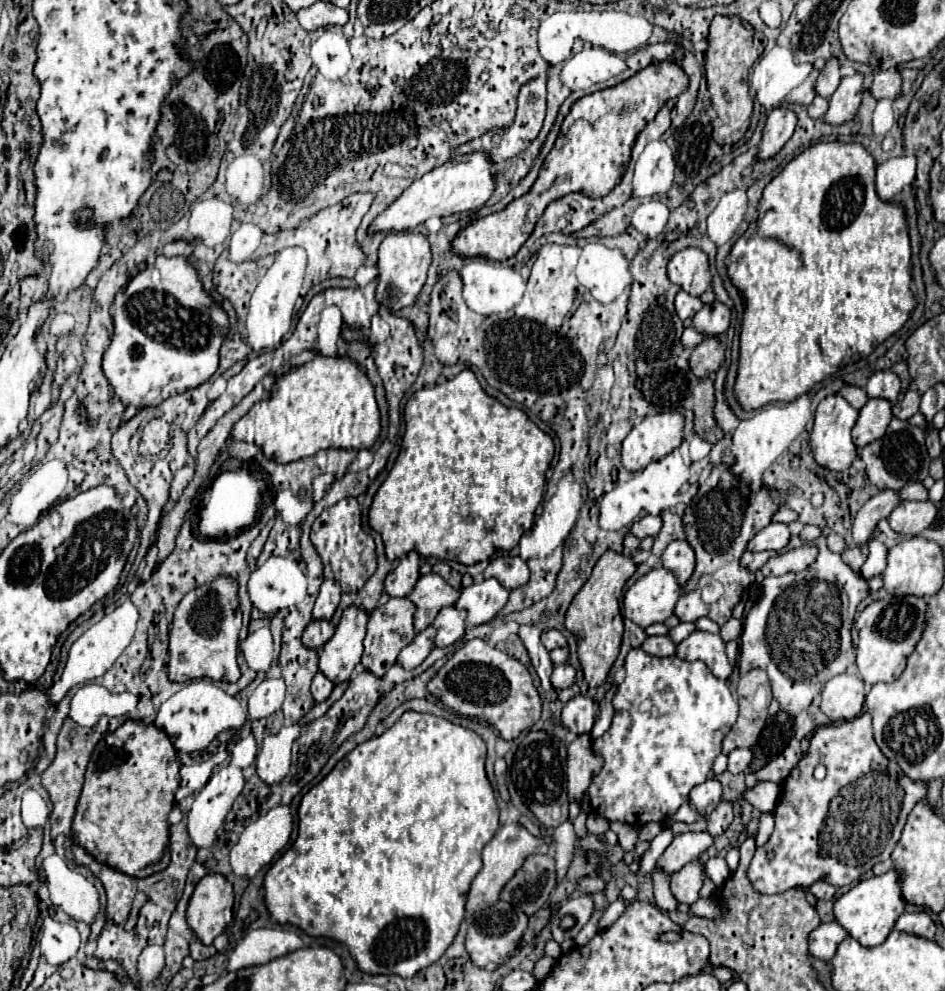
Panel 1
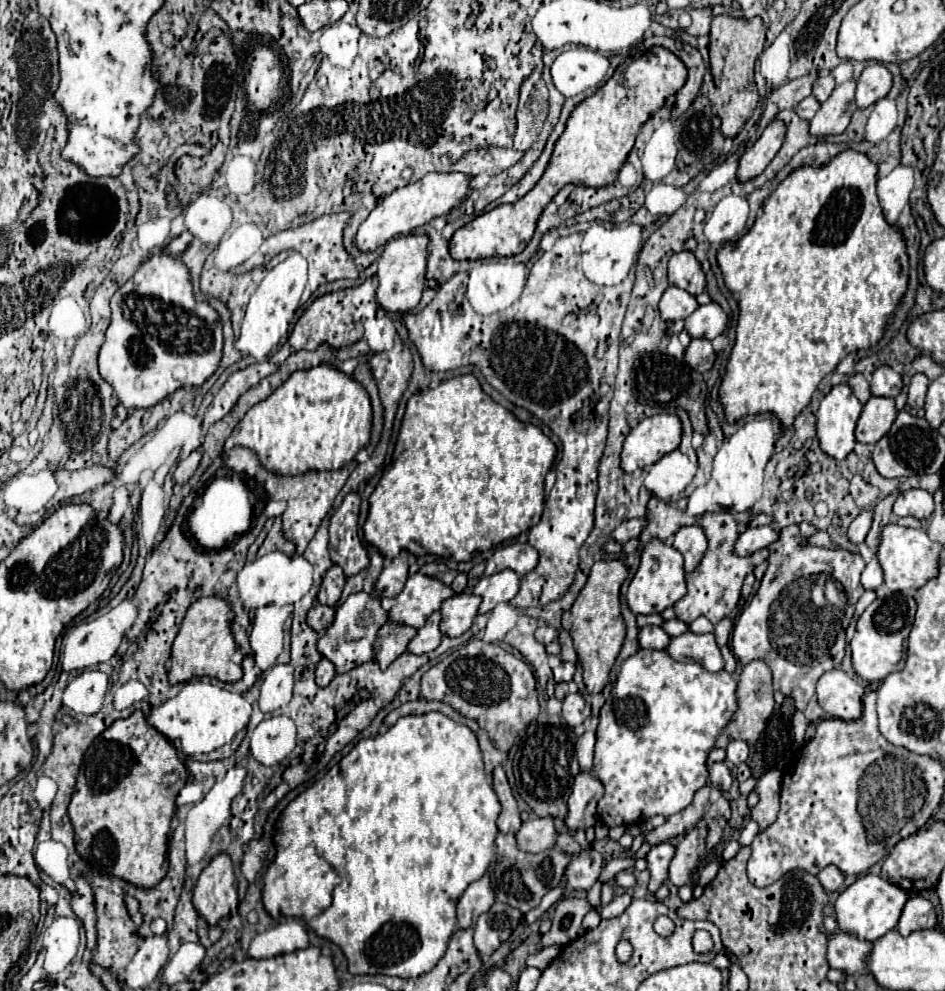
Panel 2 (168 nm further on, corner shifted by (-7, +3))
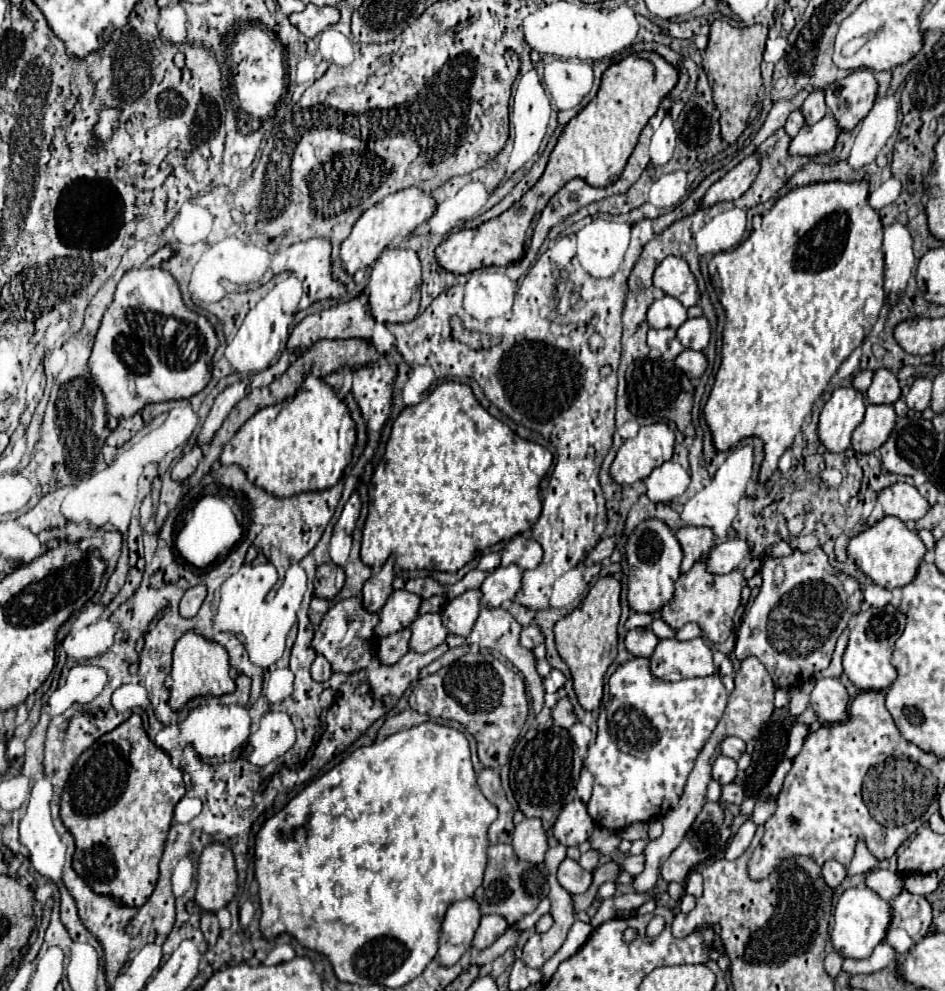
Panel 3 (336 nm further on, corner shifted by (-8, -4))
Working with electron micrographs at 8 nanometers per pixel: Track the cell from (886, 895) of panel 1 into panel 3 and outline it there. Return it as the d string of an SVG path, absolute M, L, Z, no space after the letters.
M857 886L845 890L835 906L833 926L829 930L829 940L833 950L843 958L867 958L873 948L885 940L887 924L891 922L891 906L879 894L869 890L867 886Z

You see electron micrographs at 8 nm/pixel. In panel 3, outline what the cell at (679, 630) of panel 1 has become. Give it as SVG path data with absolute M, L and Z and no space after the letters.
M653 620L651 630L653 630L653 634L655 634L657 638L673 638L673 636L675 636L675 630L673 630L669 624L665 624L663 620Z

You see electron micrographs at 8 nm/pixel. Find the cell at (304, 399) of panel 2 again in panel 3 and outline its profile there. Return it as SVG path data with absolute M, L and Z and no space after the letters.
M309 376L291 400L267 406L251 416L223 448L221 464L237 464L247 478L275 498L327 490L351 462L355 424L345 402L321 378Z

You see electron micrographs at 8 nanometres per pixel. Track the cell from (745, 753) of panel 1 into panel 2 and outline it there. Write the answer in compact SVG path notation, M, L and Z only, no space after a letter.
M730 741L730 745L726 747L726 759L734 765L740 765L748 759L748 745L744 741Z

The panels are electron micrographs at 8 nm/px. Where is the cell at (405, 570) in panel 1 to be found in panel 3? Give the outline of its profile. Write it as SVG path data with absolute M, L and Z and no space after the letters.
M391 556L383 566L381 570L371 576L365 586L363 586L363 608L367 612L379 612L379 608L383 608L387 596L393 592L393 578L395 578L395 558Z

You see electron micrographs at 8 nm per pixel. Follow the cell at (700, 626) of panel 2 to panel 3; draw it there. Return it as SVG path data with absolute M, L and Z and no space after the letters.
M685 624L685 626L683 626L681 630L677 630L677 634L675 634L677 640L691 640L691 638L697 638L697 636L701 636L697 624Z

